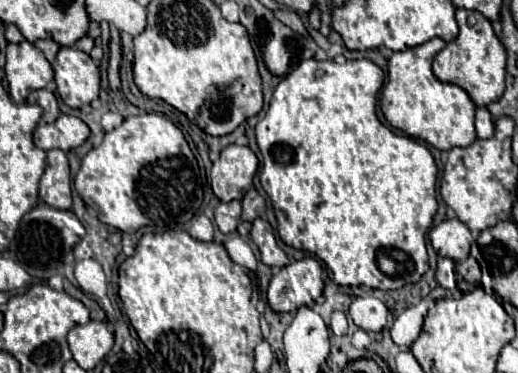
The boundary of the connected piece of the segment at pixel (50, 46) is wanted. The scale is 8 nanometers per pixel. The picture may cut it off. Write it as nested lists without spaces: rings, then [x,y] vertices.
[[[35,41],[35,47],[43,51],[43,55],[47,57],[47,61],[49,61],[49,63],[53,63],[53,61],[55,61],[57,51],[61,49],[61,45],[59,45],[59,43],[55,43],[55,41]]]

